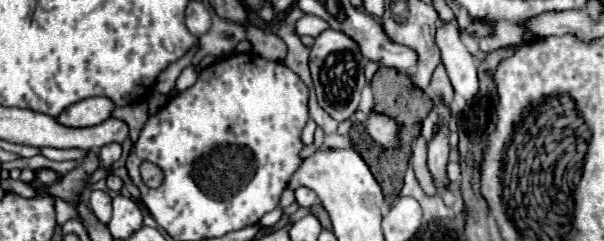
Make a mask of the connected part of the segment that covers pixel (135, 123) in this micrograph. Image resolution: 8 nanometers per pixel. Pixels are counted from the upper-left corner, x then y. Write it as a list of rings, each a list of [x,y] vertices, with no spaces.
[[[144,104],[138,106],[124,106],[124,108],[114,108],[112,110],[112,118],[120,118],[124,122],[128,122],[130,126],[130,140],[132,144],[136,144],[146,120],[148,120],[148,110]]]

